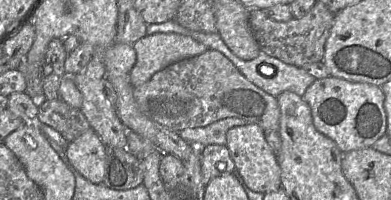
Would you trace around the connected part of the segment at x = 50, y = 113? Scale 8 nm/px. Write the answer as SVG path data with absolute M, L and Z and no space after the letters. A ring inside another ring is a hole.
M60 98L43 102L37 119L58 131L68 143L91 129L82 110L71 107Z

